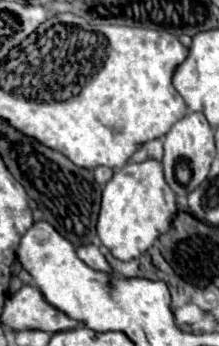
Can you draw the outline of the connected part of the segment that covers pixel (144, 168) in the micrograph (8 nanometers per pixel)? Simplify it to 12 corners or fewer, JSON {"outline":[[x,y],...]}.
{"outline":[[162,162],[116,170],[98,236],[118,260],[168,232],[176,194]]}

